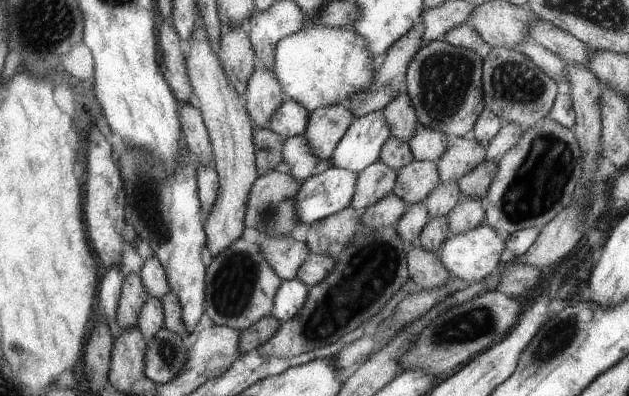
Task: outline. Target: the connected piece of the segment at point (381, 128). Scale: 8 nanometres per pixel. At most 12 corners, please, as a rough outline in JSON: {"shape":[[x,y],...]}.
{"shape":[[384,110],[358,116],[330,157],[360,173],[392,137]]}

